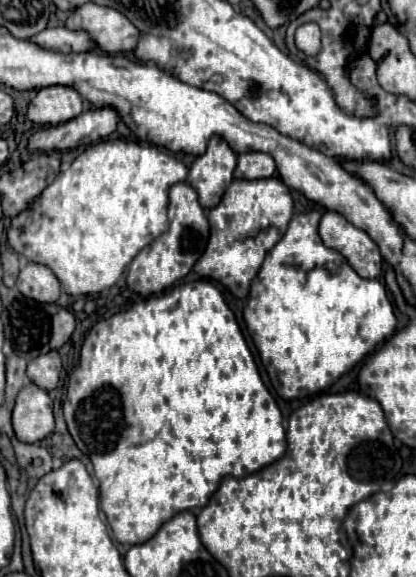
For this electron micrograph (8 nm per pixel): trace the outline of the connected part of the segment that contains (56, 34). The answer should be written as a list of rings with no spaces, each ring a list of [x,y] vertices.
[[[46,27],[30,41],[38,41],[38,45],[46,45],[48,49],[62,49],[62,53],[80,53],[98,47],[88,31],[72,31],[66,27]]]

